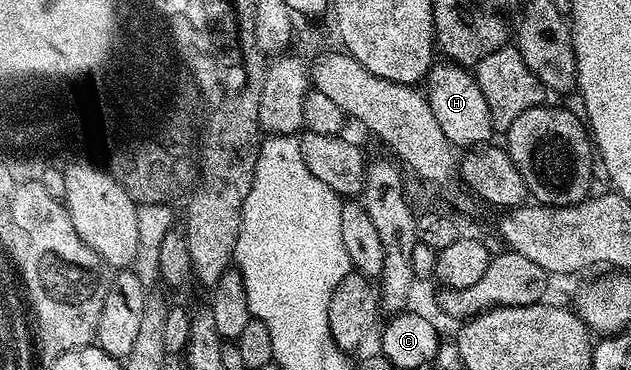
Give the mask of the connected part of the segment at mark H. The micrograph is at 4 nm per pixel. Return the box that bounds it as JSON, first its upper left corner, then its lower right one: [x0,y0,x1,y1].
[426,61,494,149]

